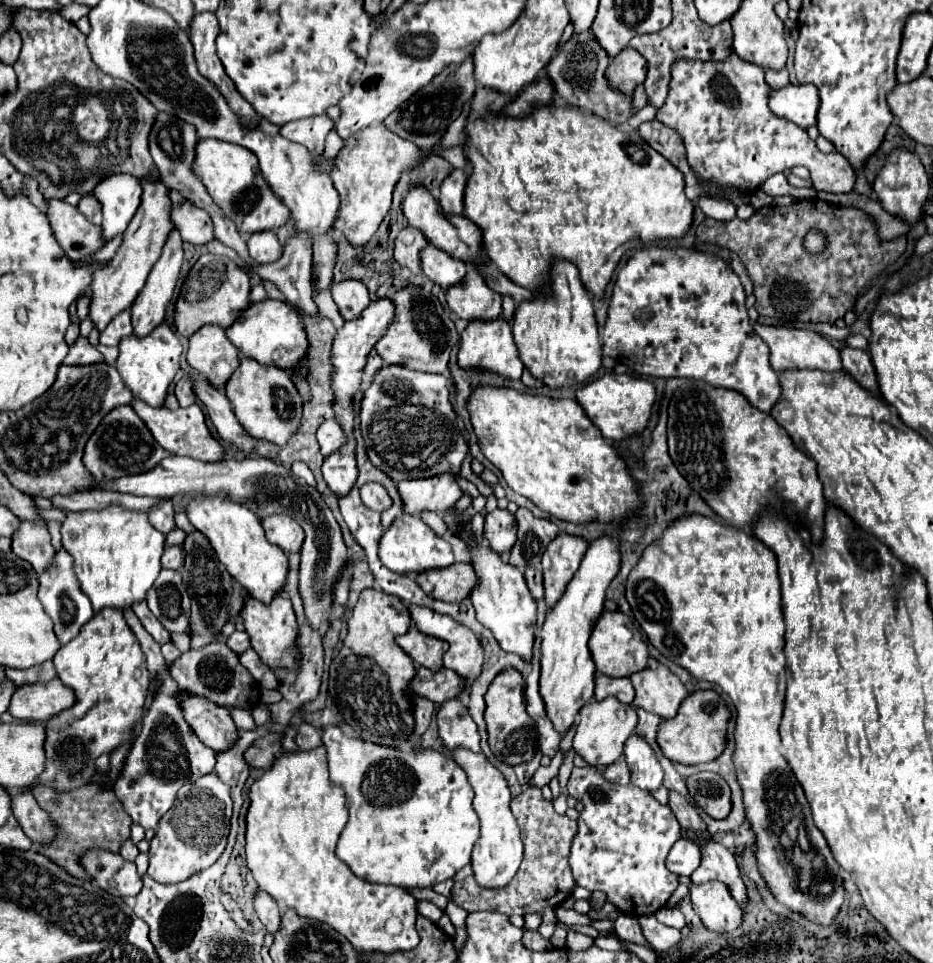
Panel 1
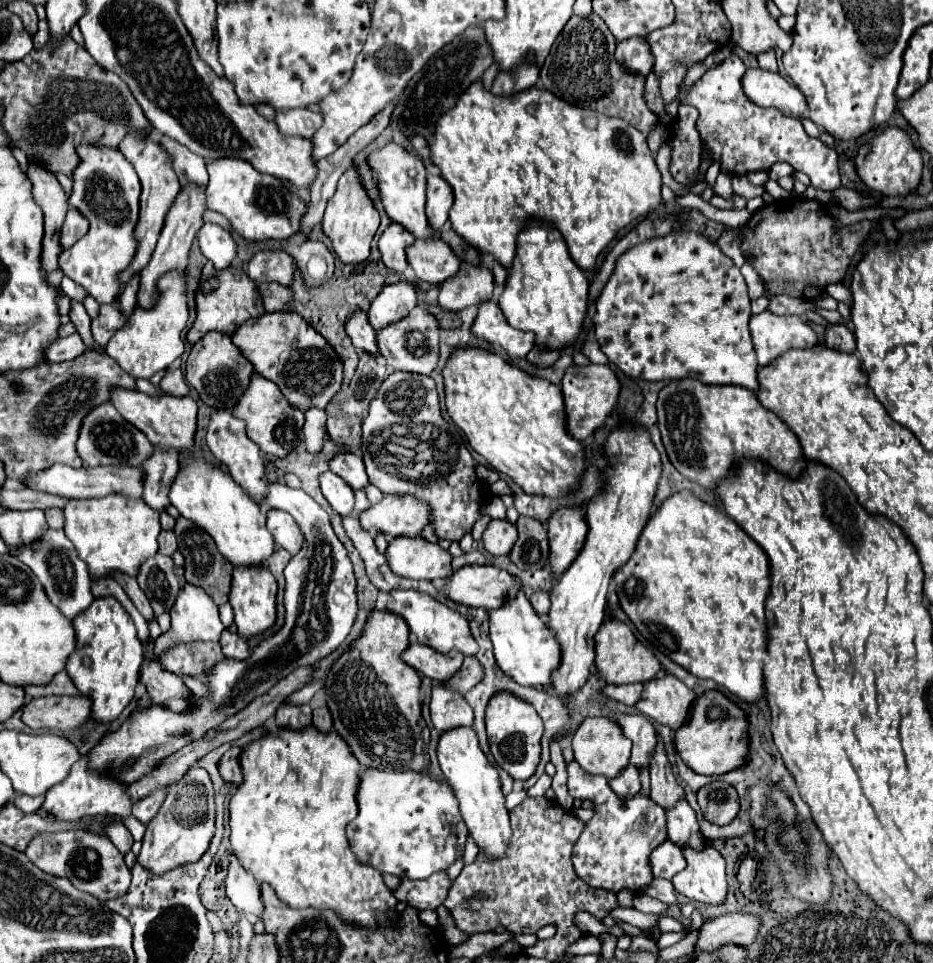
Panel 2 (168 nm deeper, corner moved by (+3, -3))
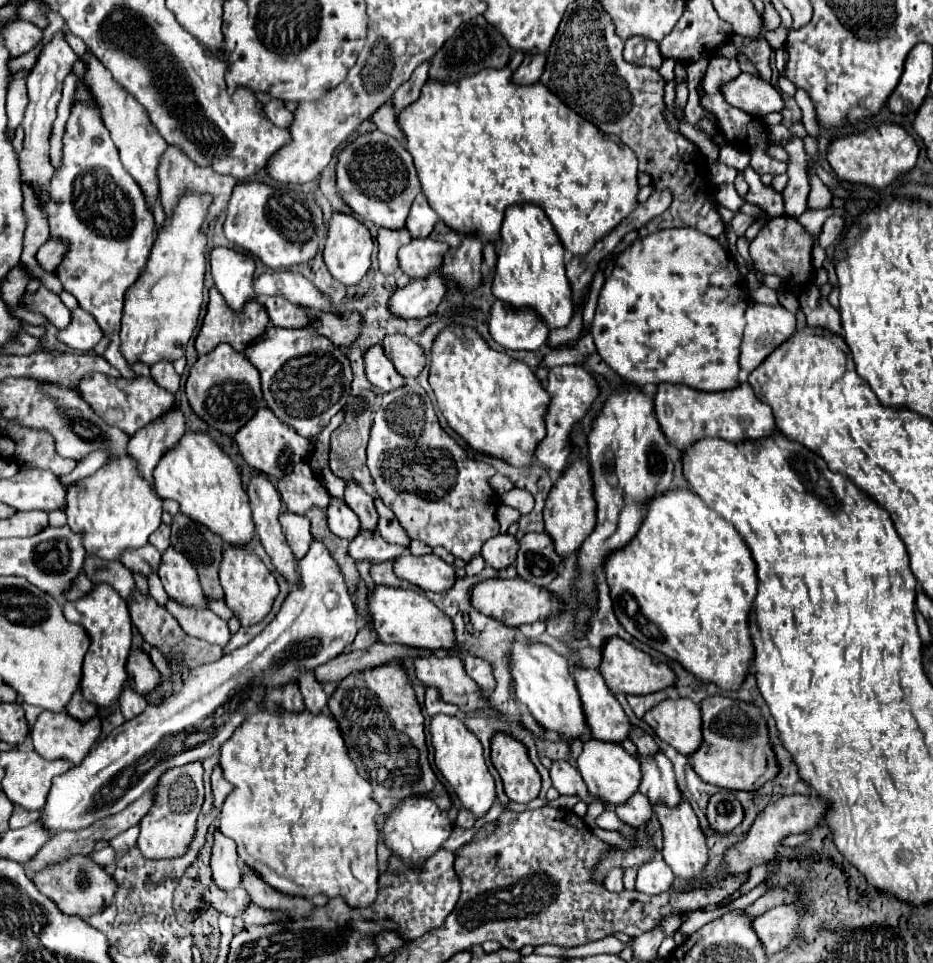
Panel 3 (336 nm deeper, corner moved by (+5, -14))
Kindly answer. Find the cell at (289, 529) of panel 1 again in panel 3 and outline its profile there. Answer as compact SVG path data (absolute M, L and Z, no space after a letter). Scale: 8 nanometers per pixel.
M280 513L278 517L280 525L282 525L282 531L286 535L286 541L288 541L288 547L292 549L294 557L296 559L302 559L308 551L308 543L312 539L312 533L310 533L310 521L304 517L304 515L296 515L296 513Z

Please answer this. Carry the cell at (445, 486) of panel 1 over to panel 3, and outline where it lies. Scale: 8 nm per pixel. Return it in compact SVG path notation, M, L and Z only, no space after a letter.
M360 529L360 535L356 535L356 539L350 541L350 557L354 557L356 561L360 559L370 559L374 563L388 561L388 559L392 561L402 553L404 553L404 547L396 543L388 543L376 531Z

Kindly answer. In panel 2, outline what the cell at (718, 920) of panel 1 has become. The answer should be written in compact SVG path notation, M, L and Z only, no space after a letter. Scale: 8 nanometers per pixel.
M706 840L702 850L682 848L686 868L678 872L672 882L676 892L688 896L692 902L720 904L726 900L726 870L722 854Z

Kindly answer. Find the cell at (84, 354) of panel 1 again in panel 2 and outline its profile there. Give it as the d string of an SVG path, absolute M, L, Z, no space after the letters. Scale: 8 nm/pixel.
M78 332L66 336L66 338L56 338L46 350L44 350L44 356L46 360L50 362L66 362L66 360L72 360L74 356L80 356L82 352L86 350L82 338L78 336Z

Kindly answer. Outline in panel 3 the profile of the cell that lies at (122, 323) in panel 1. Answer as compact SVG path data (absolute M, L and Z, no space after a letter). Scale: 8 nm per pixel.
M74 309L72 311L72 323L60 331L60 341L78 349L78 351L92 351L96 347L96 343L104 337L104 331L100 331L100 325L96 323L96 319L92 319L92 315L88 315L84 309Z

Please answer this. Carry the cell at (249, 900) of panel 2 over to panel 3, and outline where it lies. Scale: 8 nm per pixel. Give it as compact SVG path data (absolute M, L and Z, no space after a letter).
M216 831L216 835L214 835L214 849L212 849L210 867L212 867L214 883L222 891L234 891L236 887L240 887L242 865L238 861L236 843L232 843L232 839L224 837L220 831Z

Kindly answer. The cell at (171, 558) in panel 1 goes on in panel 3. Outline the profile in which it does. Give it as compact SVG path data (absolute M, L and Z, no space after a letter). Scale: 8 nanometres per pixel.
M162 523L162 525L152 533L150 543L152 543L160 553L162 553L162 551L166 551L166 549L170 547L170 527Z

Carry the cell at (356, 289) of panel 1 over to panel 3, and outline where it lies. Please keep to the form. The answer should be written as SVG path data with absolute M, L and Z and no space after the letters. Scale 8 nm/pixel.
M372 345L366 349L364 353L364 365L366 365L366 377L368 381L386 391L392 391L394 387L402 387L406 381L402 375L398 375L390 363L390 359L386 359L384 349L380 345Z

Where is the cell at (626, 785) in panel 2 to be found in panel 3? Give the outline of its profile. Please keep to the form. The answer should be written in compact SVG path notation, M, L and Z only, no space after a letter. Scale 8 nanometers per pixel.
M642 793L632 795L632 799L628 799L628 803L622 803L620 807L614 807L614 811L616 811L620 821L624 821L626 825L630 825L634 829L644 827L646 821L650 819L650 815L652 815L650 801Z

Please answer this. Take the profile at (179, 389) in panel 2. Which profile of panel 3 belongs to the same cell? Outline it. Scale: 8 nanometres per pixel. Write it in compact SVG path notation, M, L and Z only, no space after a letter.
M164 361L164 363L154 365L150 373L152 373L152 379L160 387L168 389L170 393L178 393L178 389L180 389L180 375L174 371L174 367L172 367L170 361Z

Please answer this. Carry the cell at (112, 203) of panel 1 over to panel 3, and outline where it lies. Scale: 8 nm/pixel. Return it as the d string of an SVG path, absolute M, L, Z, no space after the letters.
M76 103L64 133L64 167L50 179L48 201L50 235L66 239L70 251L54 271L64 289L72 293L80 307L92 313L98 325L112 339L104 351L104 359L120 371L124 379L134 379L136 373L118 351L120 319L124 291L144 271L148 251L154 243L154 217L144 203L142 189L124 169L118 159L118 149L110 139L100 115L92 107Z

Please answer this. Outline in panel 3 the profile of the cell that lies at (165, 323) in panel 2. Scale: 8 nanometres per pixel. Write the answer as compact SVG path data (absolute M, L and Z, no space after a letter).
M184 195L174 207L172 219L166 219L158 233L146 269L126 291L124 317L120 329L120 353L130 365L138 361L152 367L160 361L172 361L184 355L184 345L198 323L204 273L206 273L206 235L200 231L210 207L208 195Z

